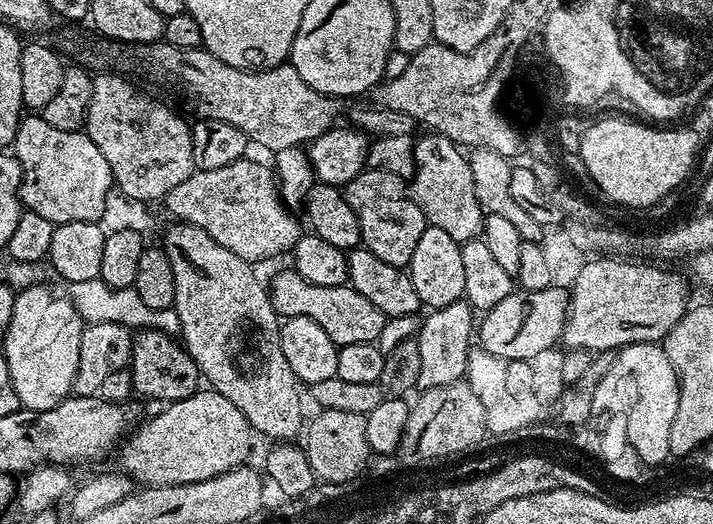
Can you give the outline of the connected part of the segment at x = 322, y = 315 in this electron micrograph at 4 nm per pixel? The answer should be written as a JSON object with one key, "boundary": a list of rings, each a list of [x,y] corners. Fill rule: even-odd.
{"boundary":[[[291,270],[280,272],[270,281],[268,288],[269,298],[272,300],[273,310],[280,318],[289,316],[301,316],[310,318],[326,330],[328,337],[337,346],[353,344],[354,342],[366,342],[374,344],[378,334],[382,334],[382,326],[386,317],[374,302],[369,302],[358,294],[348,284],[342,286],[314,286],[314,282],[306,282],[302,274]]]}

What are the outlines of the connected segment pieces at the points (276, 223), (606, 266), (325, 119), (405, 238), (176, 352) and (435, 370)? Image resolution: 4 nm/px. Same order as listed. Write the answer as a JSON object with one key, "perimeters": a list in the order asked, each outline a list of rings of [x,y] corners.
{"perimeters":[[[[251,158],[235,160],[230,166],[222,166],[218,170],[193,172],[190,178],[186,178],[186,182],[170,190],[170,194],[164,197],[162,204],[163,207],[168,207],[170,215],[176,216],[172,218],[185,224],[201,227],[214,238],[214,241],[218,242],[219,246],[224,246],[231,253],[249,262],[268,260],[271,256],[282,255],[283,252],[284,255],[291,253],[302,235],[299,222],[292,217],[295,215],[280,199],[280,189],[273,169]]],[[[592,258],[579,271],[576,281],[570,287],[568,317],[564,323],[562,344],[568,350],[583,350],[600,353],[619,350],[628,344],[655,344],[663,341],[670,330],[683,318],[690,307],[688,301],[689,281],[655,268],[655,263],[631,264],[628,258]]],[[[163,42],[155,44],[137,44],[136,60],[152,76],[165,80],[168,84],[177,84],[184,91],[188,100],[196,103],[196,116],[205,120],[217,120],[218,122],[230,122],[230,126],[238,126],[242,134],[248,136],[253,145],[261,144],[269,148],[269,153],[275,154],[278,150],[286,150],[286,146],[304,146],[318,139],[323,132],[329,132],[341,119],[341,101],[334,96],[327,96],[302,82],[302,74],[290,62],[278,65],[276,68],[262,68],[253,70],[250,68],[235,68],[226,62],[219,60],[214,54],[210,54],[207,48],[201,46],[182,50],[178,46],[170,46]]],[[[365,170],[343,185],[342,191],[346,202],[350,202],[350,210],[358,214],[363,247],[378,254],[382,262],[407,269],[414,258],[414,246],[418,246],[418,238],[422,238],[426,227],[422,210],[410,195],[409,185],[402,177],[389,172]]],[[[153,328],[137,331],[132,337],[132,391],[137,397],[145,396],[148,400],[171,402],[190,398],[201,383],[202,377],[194,358],[190,356],[175,335],[159,332]]],[[[467,300],[450,302],[450,306],[433,308],[423,317],[418,335],[418,355],[422,366],[418,369],[416,388],[423,390],[434,386],[446,386],[456,380],[464,380],[467,373],[468,352],[474,346],[474,309]]]]}

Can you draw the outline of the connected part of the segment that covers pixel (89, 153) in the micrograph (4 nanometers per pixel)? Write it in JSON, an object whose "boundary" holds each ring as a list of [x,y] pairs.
{"boundary":[[[28,114],[20,121],[11,151],[20,164],[20,203],[27,211],[42,214],[42,218],[46,218],[46,222],[50,222],[53,226],[66,222],[91,224],[99,222],[105,198],[113,191],[114,181],[110,162],[102,158],[102,150],[94,146],[87,132],[58,130],[55,126],[50,126],[50,122],[43,120],[39,114]]]}

